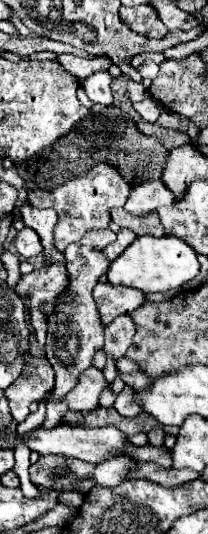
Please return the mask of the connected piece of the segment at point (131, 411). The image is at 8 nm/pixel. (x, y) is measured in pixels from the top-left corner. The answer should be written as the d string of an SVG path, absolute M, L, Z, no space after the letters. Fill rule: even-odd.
M126 386L120 394L118 394L118 398L116 398L116 402L114 402L114 408L124 416L124 418L136 418L140 412L138 412L138 406L132 402L132 388L130 386Z

